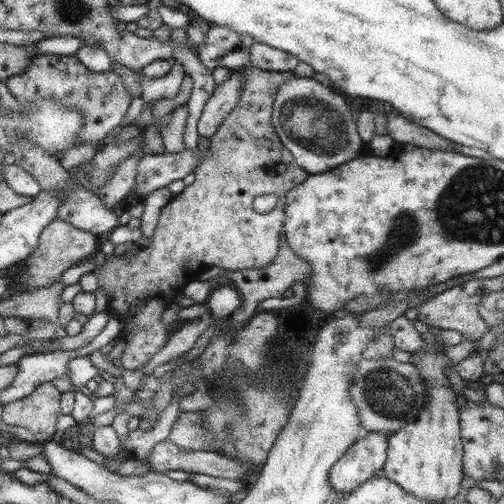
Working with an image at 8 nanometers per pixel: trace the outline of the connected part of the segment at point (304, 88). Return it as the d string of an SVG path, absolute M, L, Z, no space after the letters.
M294 76L280 87L276 93L272 120L283 145L310 175L336 170L357 158L364 146L346 100L312 80L312 77Z

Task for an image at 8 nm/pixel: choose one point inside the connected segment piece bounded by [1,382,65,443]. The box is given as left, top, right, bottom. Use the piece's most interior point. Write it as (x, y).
(40, 412)

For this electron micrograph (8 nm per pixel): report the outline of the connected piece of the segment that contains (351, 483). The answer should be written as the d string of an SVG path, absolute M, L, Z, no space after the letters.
M384 431L365 432L344 453L343 458L332 468L331 483L334 492L350 493L372 478L376 470L383 468L387 459L388 437Z

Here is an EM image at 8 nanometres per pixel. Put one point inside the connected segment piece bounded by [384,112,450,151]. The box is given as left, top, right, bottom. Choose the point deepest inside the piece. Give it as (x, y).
(402, 131)

